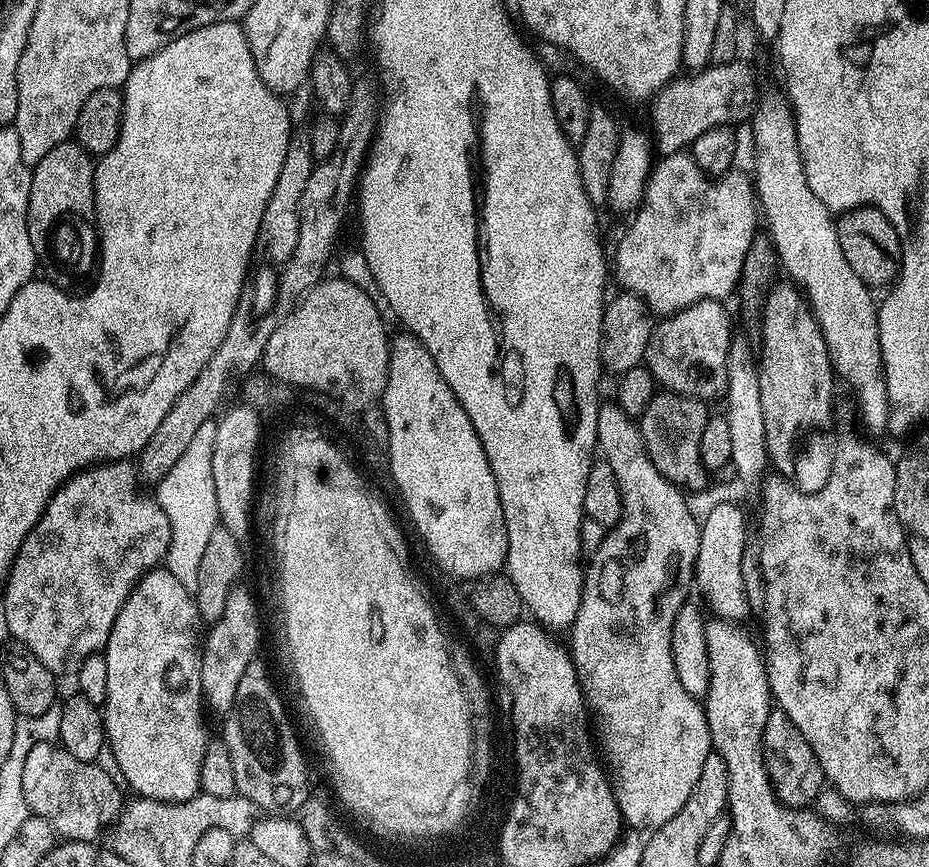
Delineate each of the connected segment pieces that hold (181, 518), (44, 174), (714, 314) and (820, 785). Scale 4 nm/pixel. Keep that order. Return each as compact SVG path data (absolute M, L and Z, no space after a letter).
M216 420L204 422L186 446L185 453L156 486L157 500L171 526L171 546L165 556L165 567L193 596L198 590L198 571L203 551L212 533L219 527L220 511L213 476L213 442L216 434Z
M72 138L54 146L54 150L46 154L46 158L42 158L34 165L28 203L28 229L30 242L34 246L37 257L44 258L49 255L48 235L54 221L62 216L88 214L93 211L95 173L93 156Z
M699 300L698 302L694 302L690 306L686 306L680 312L675 312L672 316L663 317L653 327L652 329L652 337L650 338L650 342L646 346L646 354L644 355L644 364L652 371L652 376L656 379L657 385L661 389L677 392L680 396L692 396L696 400L702 400L705 402L712 402L712 399L715 398L716 395L723 393L725 389L728 387L728 351L730 350L730 346L732 345L734 339L734 333L732 333L732 324L734 328L734 320L728 317L728 312L724 309L725 305L718 300Z
M773 707L771 714L766 718L762 746L764 765L778 799L788 808L808 808L811 800L826 788L824 771L814 750L810 750L810 742L802 738L798 726L794 726L794 722L786 718L782 709Z

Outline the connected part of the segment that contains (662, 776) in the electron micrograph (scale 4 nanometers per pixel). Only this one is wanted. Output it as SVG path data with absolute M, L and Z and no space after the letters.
M615 402L601 403L598 410L598 430L596 431L596 443L598 452L602 459L608 463L610 470L614 470L614 478L620 487L620 501L622 502L622 514L620 521L607 529L604 533L604 541L598 546L598 550L591 553L587 561L584 574L584 589L582 590L582 602L578 606L578 614L574 618L570 635L572 644L572 665L576 667L576 677L580 679L580 689L584 691L584 702L594 721L594 732L598 737L598 748L606 761L607 771L610 773L610 783L612 793L616 795L616 801L620 807L620 814L623 823L632 830L655 830L674 818L682 806L685 806L690 794L698 786L698 778L701 777L702 766L708 755L714 752L712 739L710 738L710 726L706 722L704 705L699 699L682 688L682 682L678 682L678 674L674 670L674 654L670 646L670 638L674 630L674 618L678 618L678 610L689 599L688 587L694 584L693 569L698 558L699 538L701 521L695 514L688 509L688 504L684 501L685 493L676 485L671 484L666 477L650 462L650 454L646 454L646 446L642 442L640 425L633 417L627 416Z

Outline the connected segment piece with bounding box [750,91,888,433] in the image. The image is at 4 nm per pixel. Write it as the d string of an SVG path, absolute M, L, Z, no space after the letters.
M783 91L768 92L759 97L756 111L750 121L752 127L752 168L754 187L762 220L768 223L767 231L776 248L776 258L781 269L788 271L787 279L795 284L804 294L816 316L818 326L822 330L822 338L826 342L826 350L832 359L832 370L852 387L856 395L856 404L860 407L860 420L872 432L884 432L888 427L888 399L886 398L886 382L882 354L878 342L878 326L881 317L876 316L876 304L872 301L873 293L868 285L850 270L850 262L842 254L842 245L838 242L838 230L834 213L827 208L810 190L810 182L806 182L806 170L802 166L802 154L798 146L796 133L796 117L792 115L792 105Z

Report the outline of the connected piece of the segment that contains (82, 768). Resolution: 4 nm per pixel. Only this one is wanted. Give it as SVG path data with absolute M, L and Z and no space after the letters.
M56 742L34 746L26 756L26 766L22 768L22 794L28 803L29 813L46 818L57 837L65 841L99 841L126 803L125 797L120 797L121 785L117 777L112 777L100 766L96 762L87 764L74 758L74 754Z

